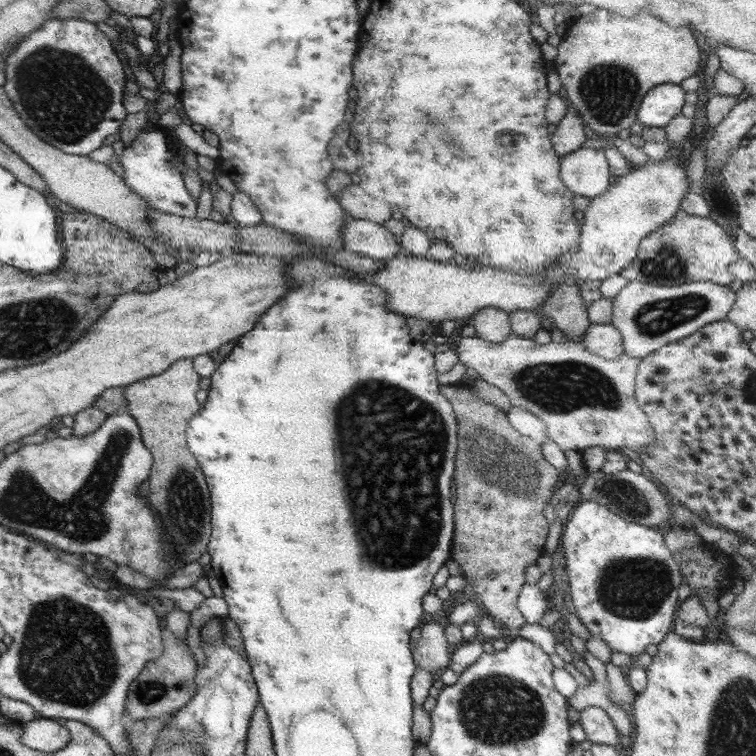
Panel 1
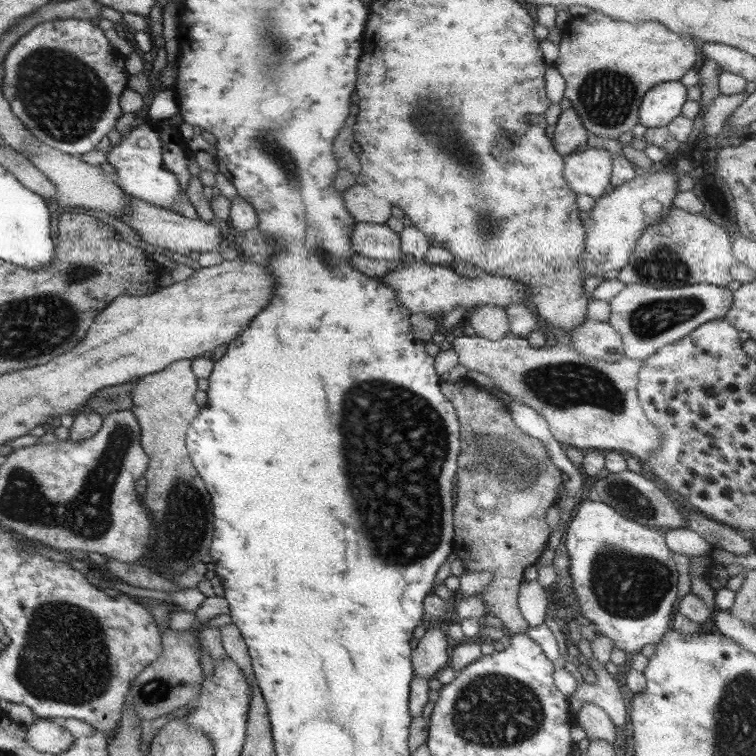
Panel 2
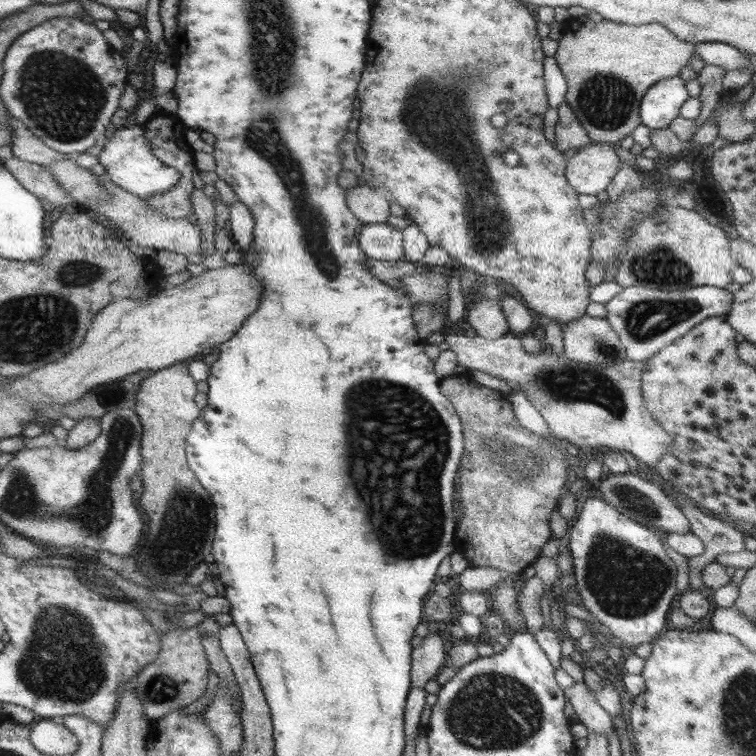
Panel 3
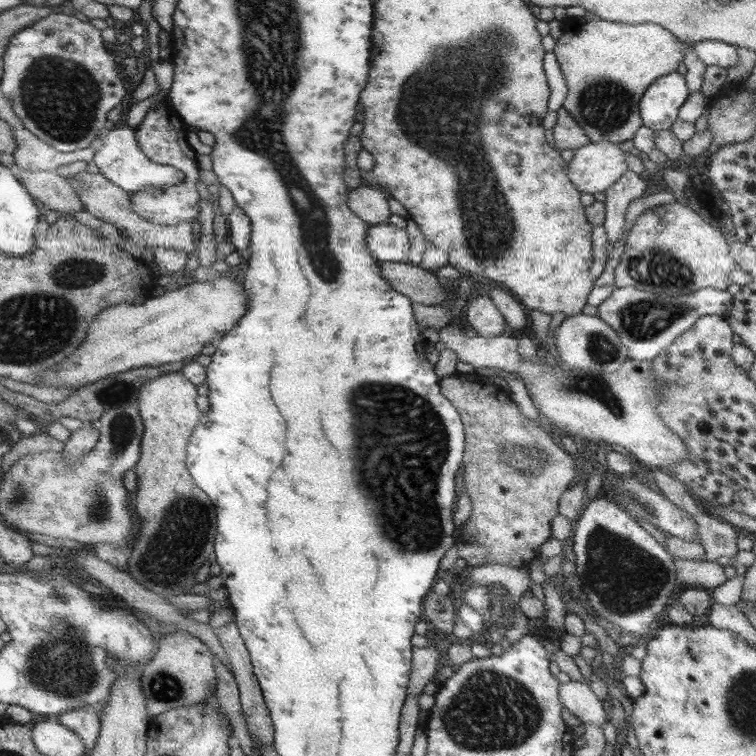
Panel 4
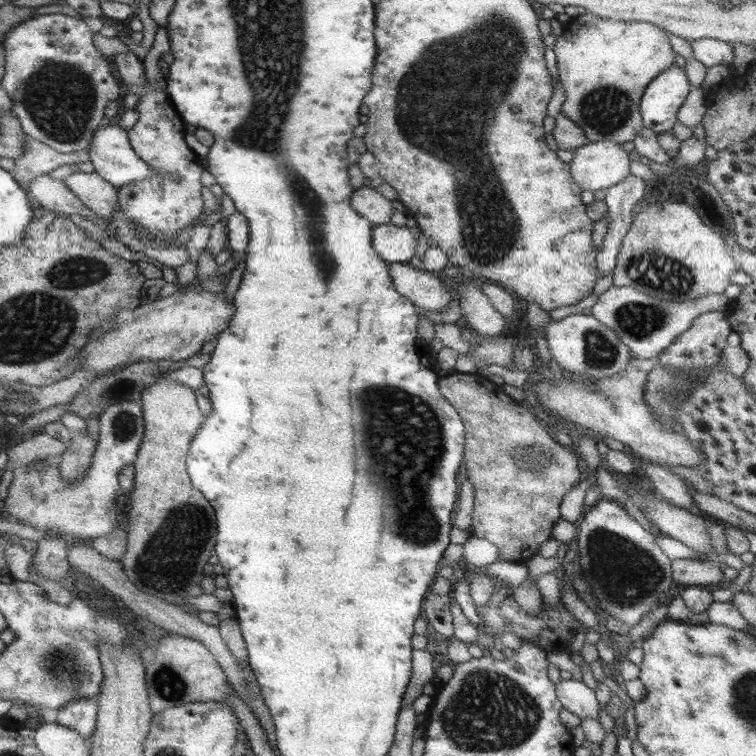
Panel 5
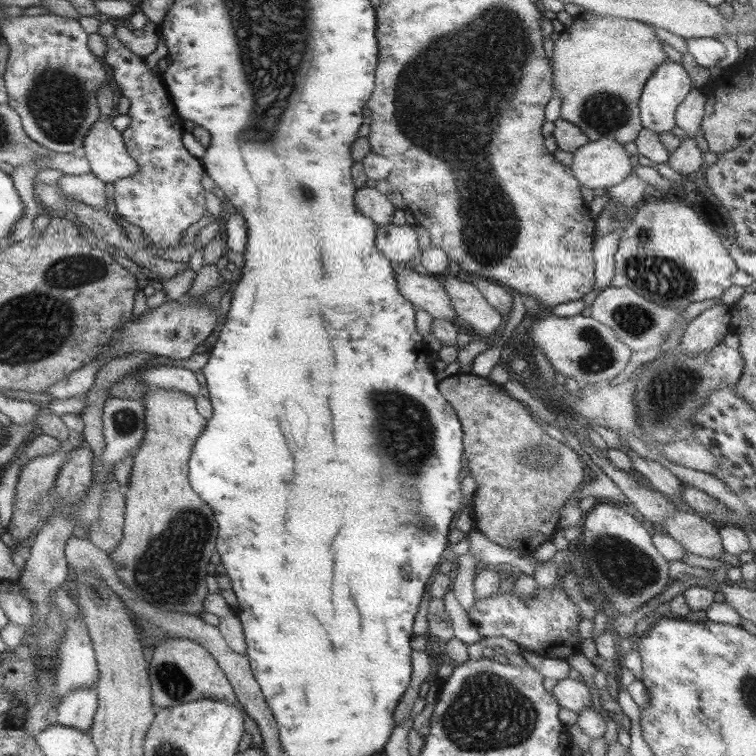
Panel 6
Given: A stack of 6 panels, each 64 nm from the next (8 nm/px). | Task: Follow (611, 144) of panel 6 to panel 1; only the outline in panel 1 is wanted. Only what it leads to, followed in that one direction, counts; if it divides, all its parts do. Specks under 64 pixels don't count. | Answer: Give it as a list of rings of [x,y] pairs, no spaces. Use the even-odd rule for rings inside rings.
[[[583,147],[562,157],[561,179],[578,196],[594,197],[604,195],[610,186],[611,166],[603,149]]]

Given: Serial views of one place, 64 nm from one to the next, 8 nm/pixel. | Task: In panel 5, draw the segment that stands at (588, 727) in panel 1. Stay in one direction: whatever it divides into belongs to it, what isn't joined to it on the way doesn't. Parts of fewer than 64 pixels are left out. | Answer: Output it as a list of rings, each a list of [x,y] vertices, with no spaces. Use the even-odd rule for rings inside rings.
[[[574,678],[562,679],[557,685],[557,697],[566,710],[577,715],[580,719],[598,719],[599,702],[595,691],[592,691],[582,680]]]

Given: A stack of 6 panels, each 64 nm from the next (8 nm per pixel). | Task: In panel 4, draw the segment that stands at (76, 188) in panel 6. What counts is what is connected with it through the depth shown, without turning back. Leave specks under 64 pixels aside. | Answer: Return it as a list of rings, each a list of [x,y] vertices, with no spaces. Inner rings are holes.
[[[82,171],[75,176],[73,183],[82,197],[85,210],[88,210],[92,216],[108,222],[108,224],[114,224],[118,229],[122,230],[124,236],[128,236],[131,242],[139,245],[145,244],[147,247],[163,246],[164,248],[175,248],[186,254],[196,251],[192,247],[194,237],[191,221],[182,222],[176,226],[162,226],[161,224],[150,222],[147,218],[138,216],[131,209],[128,193],[110,182],[100,172],[92,174],[88,171]]]

